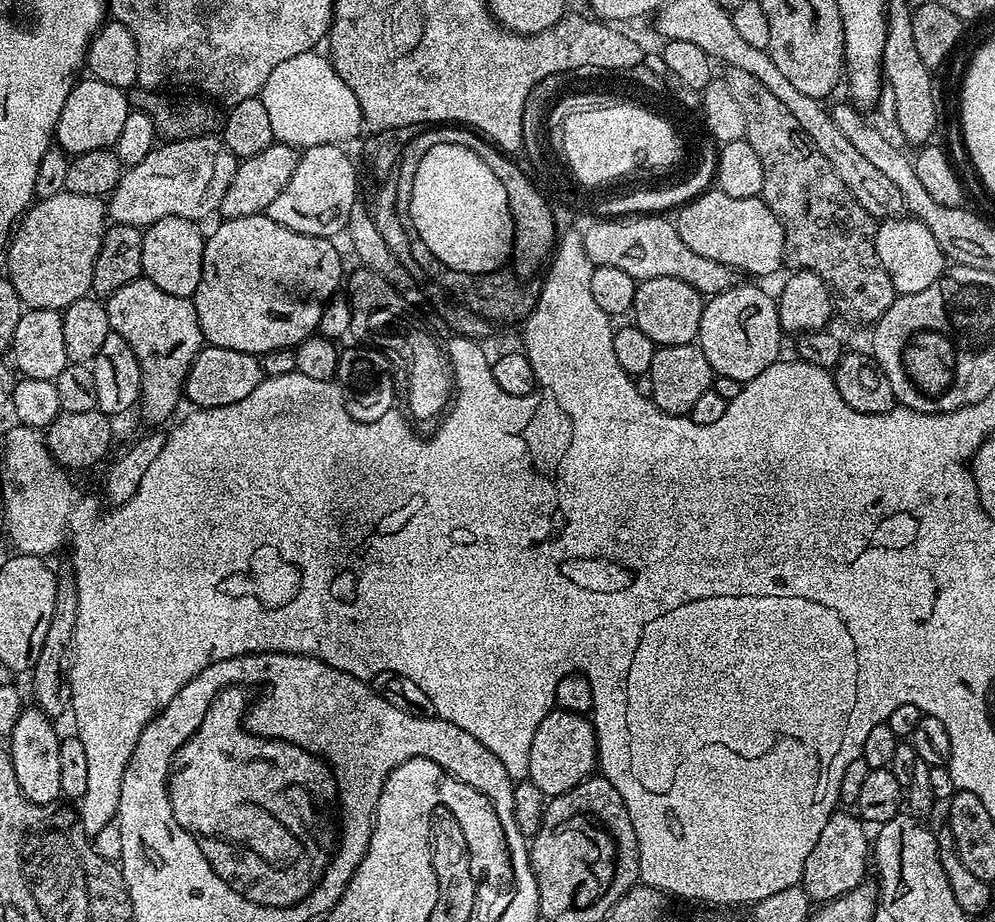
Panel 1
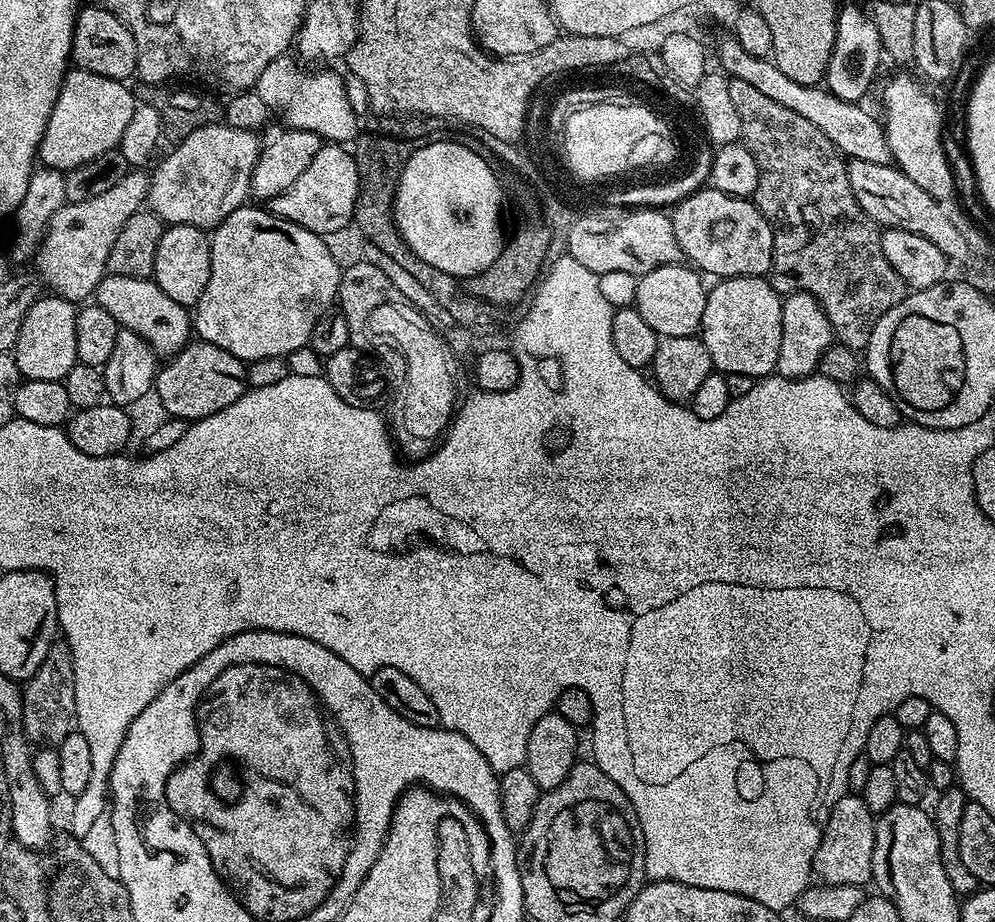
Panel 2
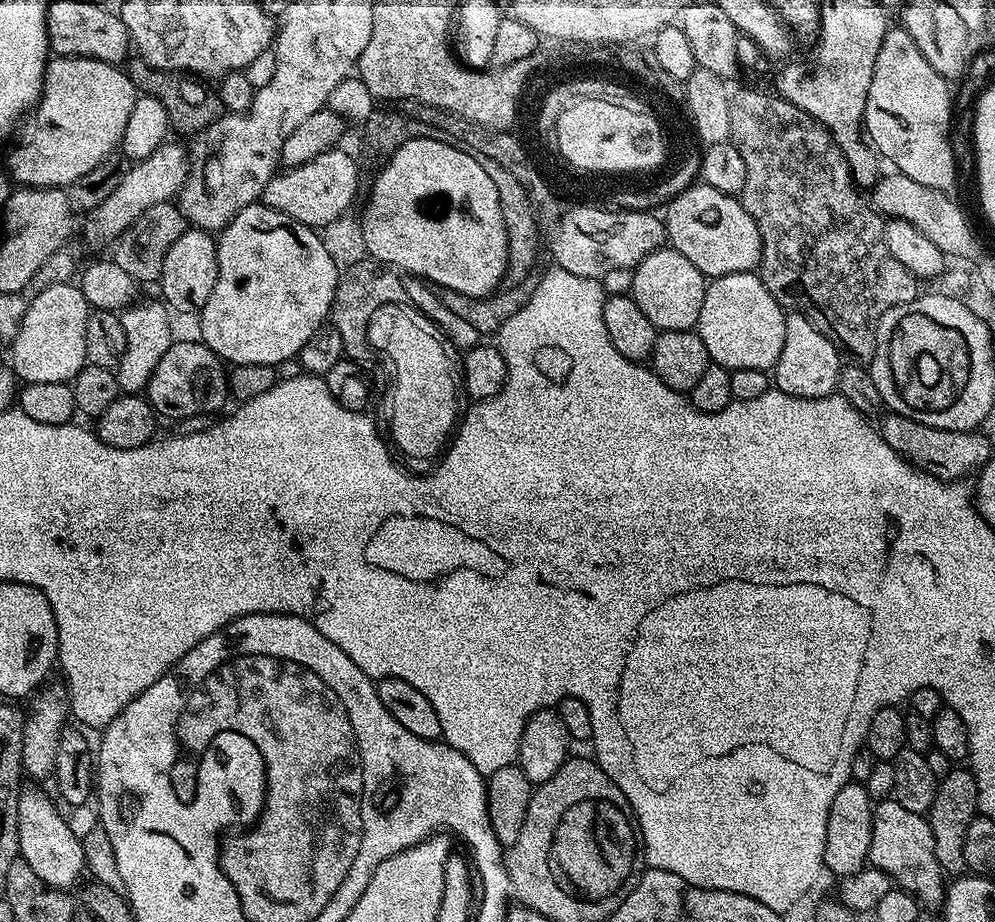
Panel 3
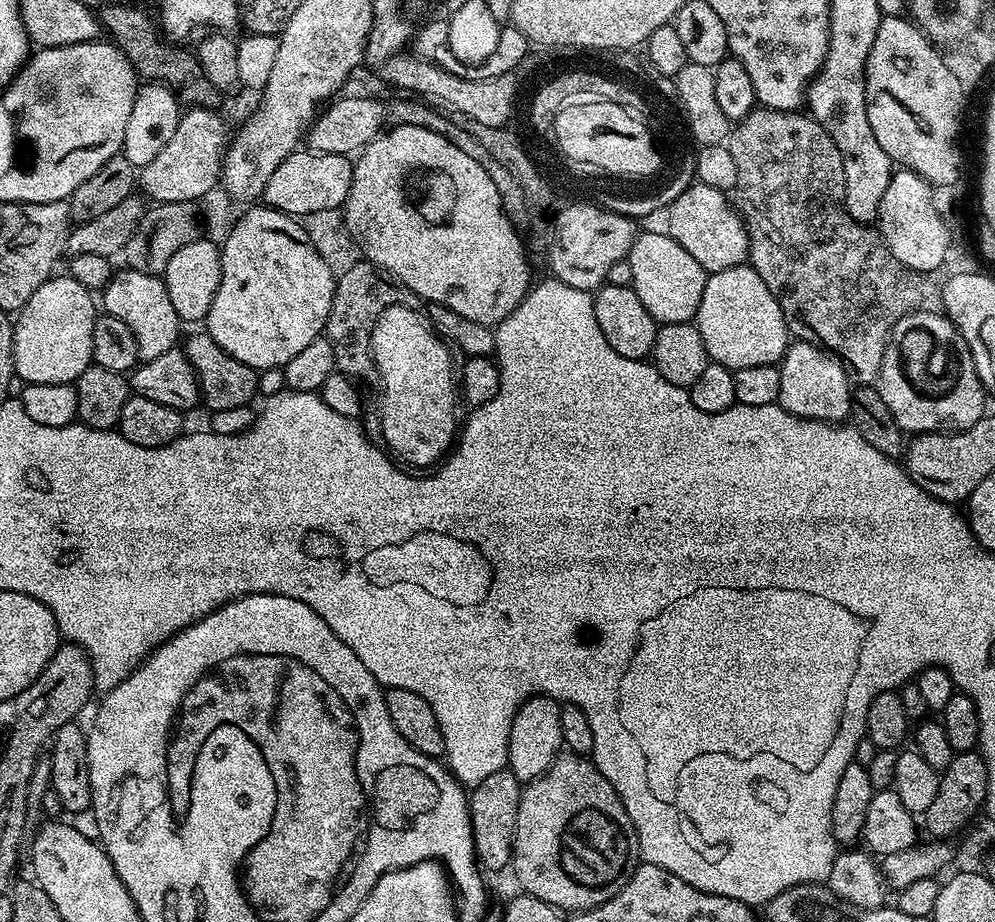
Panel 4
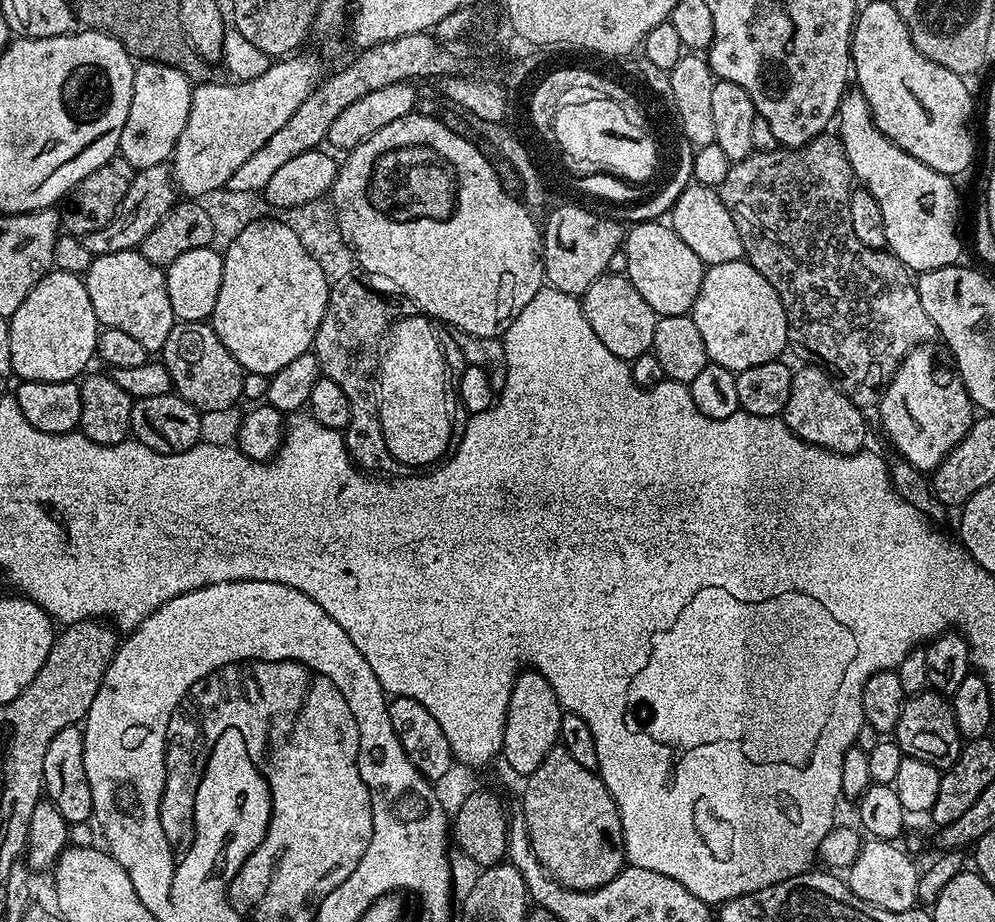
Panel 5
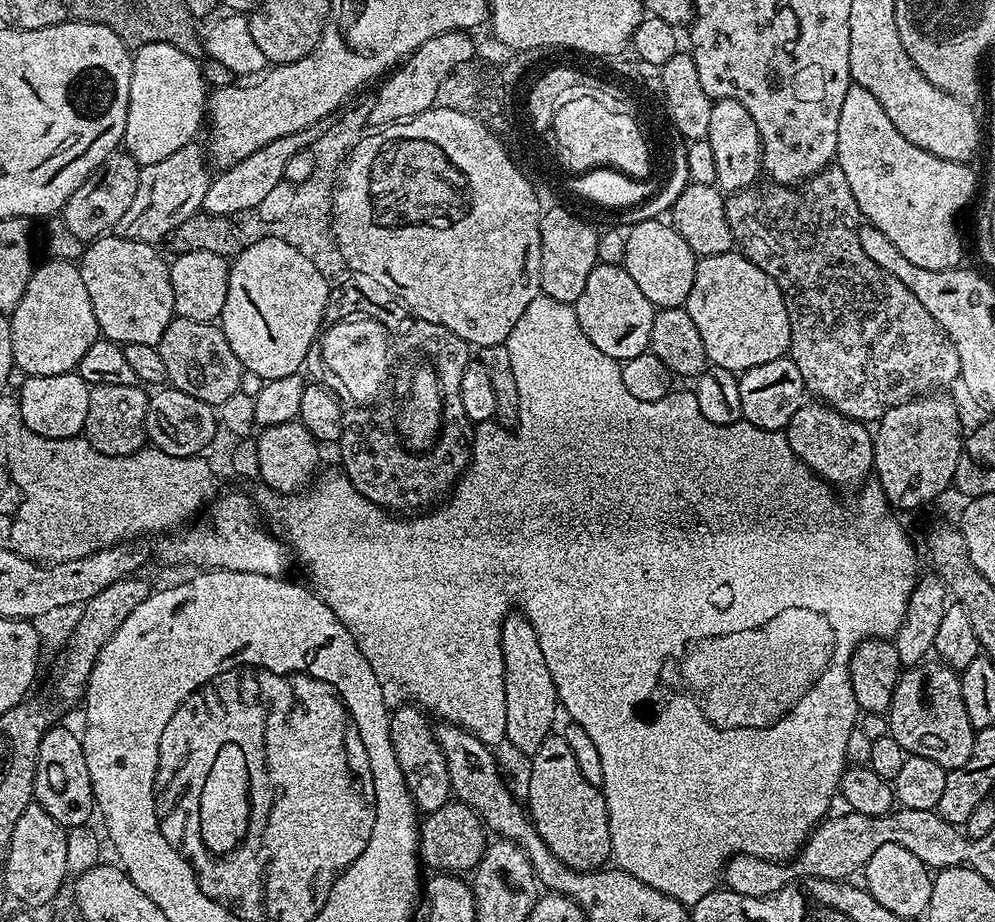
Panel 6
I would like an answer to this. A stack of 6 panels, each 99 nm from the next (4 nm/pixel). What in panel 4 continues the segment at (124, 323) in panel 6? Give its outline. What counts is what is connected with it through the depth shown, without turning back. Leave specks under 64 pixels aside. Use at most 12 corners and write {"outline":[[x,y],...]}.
{"outline":[[130,267],[102,289],[141,361],[177,347],[182,322],[161,277]]}

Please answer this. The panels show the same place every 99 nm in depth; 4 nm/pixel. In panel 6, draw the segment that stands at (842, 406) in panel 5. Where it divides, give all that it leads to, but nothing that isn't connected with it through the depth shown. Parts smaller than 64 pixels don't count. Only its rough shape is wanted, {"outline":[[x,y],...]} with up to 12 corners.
{"outline":[[823,402],[801,404],[790,450],[829,486],[863,485],[873,433]]}

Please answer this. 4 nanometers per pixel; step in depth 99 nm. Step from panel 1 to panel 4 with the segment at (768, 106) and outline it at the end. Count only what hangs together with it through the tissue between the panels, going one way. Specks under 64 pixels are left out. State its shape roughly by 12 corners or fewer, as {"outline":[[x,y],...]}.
{"outline":[[811,115],[729,131],[747,263],[875,385],[921,273],[844,209]]}

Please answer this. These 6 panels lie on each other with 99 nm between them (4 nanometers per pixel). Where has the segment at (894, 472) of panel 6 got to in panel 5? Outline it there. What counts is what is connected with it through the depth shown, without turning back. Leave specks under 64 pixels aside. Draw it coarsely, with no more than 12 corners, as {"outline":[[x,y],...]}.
{"outline":[[920,344],[879,401],[895,451],[931,473],[974,423],[949,353]]}

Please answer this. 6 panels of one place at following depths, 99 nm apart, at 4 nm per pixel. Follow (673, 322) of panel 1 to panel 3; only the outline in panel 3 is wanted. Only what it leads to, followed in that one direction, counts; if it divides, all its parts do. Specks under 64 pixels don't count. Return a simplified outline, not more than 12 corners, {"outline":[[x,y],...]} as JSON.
{"outline":[[671,246],[632,269],[660,332],[695,329],[706,277]]}

